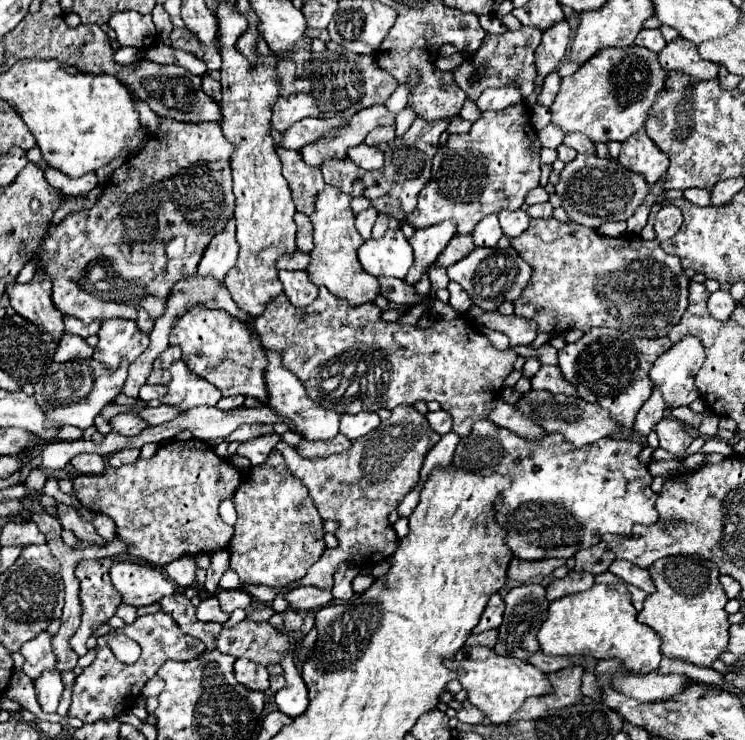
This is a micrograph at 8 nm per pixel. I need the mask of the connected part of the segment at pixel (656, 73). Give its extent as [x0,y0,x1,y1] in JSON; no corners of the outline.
[551,44,667,142]

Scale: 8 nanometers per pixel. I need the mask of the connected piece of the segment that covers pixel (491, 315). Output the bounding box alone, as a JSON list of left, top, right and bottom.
[469,306,537,346]

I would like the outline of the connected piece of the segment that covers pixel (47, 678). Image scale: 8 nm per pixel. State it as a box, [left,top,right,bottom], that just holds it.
[35,670,63,712]

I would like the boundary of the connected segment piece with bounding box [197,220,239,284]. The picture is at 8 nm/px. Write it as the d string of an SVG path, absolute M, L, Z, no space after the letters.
M229 220L225 226L225 232L217 234L211 240L209 248L205 250L205 256L201 258L197 274L211 276L221 284L225 280L225 274L237 262L237 254L239 254L239 244L235 240L235 220Z

